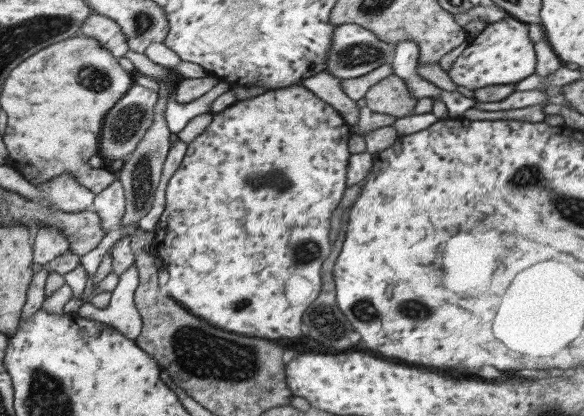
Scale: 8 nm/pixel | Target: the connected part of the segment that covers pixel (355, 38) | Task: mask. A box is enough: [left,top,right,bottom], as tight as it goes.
[326,24,395,80]

